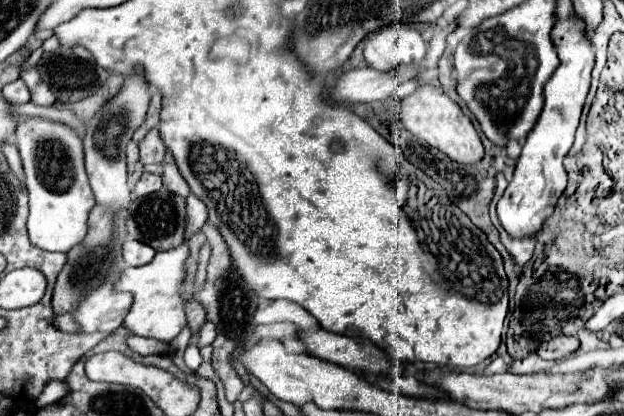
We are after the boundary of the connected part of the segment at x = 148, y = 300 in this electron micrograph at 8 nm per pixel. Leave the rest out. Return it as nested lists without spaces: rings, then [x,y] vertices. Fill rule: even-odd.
[[[177,247],[167,253],[157,253],[155,259],[143,267],[125,267],[115,281],[115,291],[127,291],[133,295],[133,305],[123,321],[123,327],[133,335],[159,339],[163,343],[173,341],[187,325],[187,315],[183,311],[183,301],[179,287],[183,283],[183,263],[187,259],[189,247]]]

